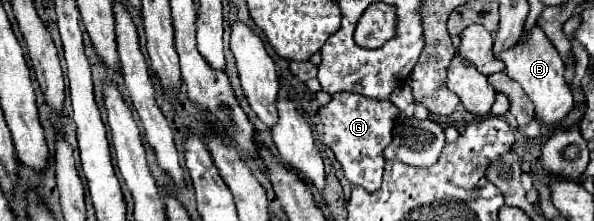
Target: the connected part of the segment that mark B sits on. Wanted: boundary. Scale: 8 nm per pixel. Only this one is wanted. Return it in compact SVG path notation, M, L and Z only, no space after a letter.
M535 25L525 35L521 35L521 39L517 41L517 47L501 51L499 59L507 65L505 73L511 79L515 79L523 87L527 97L533 101L535 115L543 123L555 125L557 121L561 121L569 113L569 109L573 109L573 95L571 95L571 91L563 79L565 63L539 25Z

